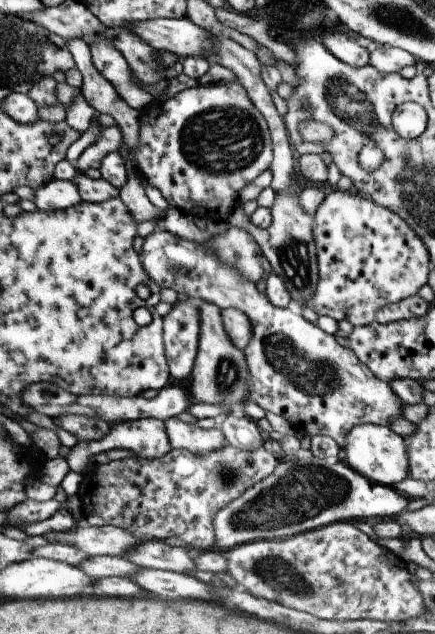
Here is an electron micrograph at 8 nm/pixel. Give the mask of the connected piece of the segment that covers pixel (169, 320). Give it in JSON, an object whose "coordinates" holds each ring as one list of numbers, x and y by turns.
{"coordinates":[[185,299,177,303,167,315,163,316,163,341,165,348,165,357,171,377,177,381,183,381,190,377,194,361,198,351,198,341,201,325,199,323,198,301]]}

